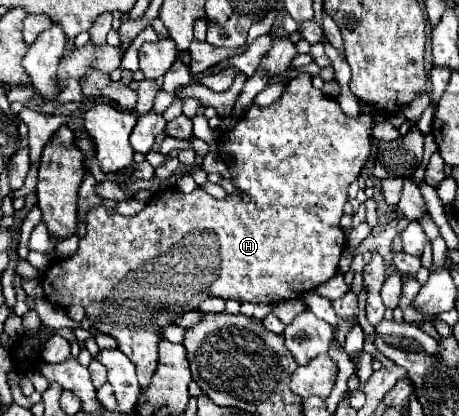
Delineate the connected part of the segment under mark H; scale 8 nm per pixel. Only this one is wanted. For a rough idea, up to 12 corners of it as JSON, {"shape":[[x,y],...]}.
{"shape":[[301,73],[219,149],[223,201],[87,213],[45,299],[83,305],[147,387],[209,297],[337,273],[373,115]]}

